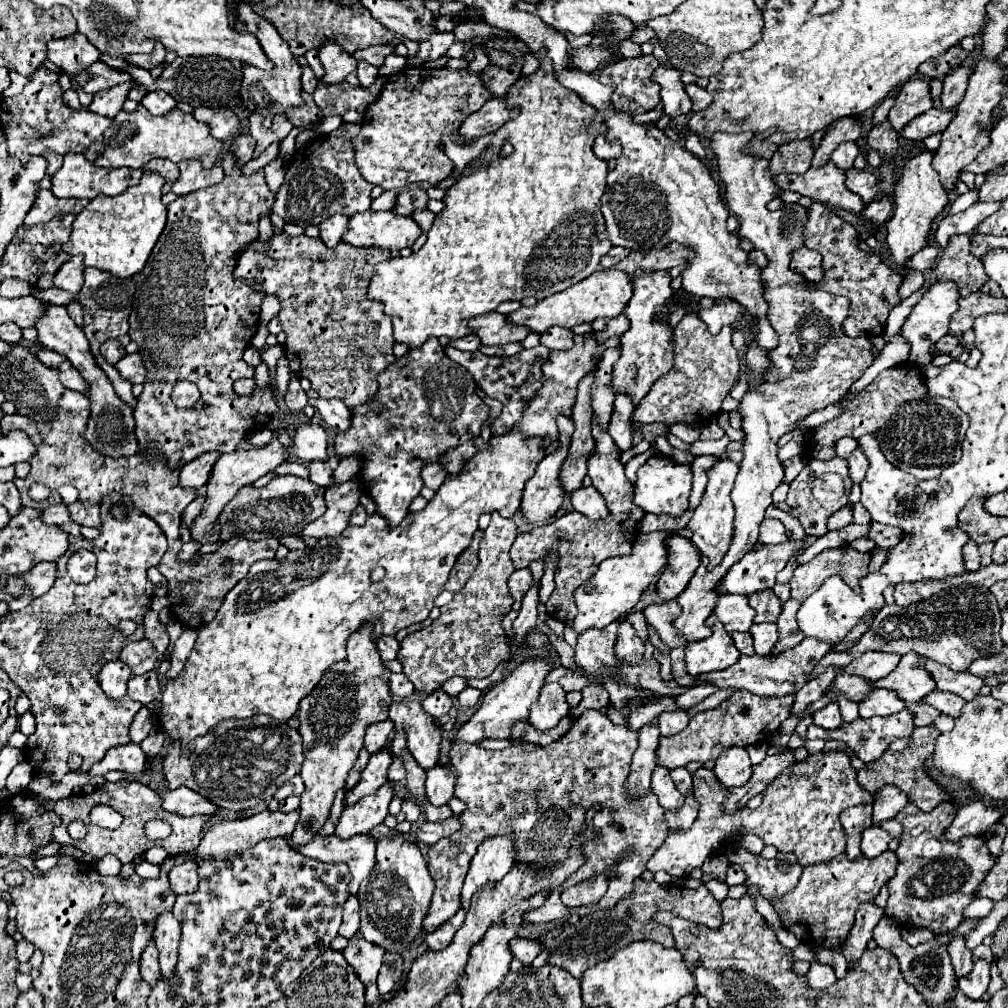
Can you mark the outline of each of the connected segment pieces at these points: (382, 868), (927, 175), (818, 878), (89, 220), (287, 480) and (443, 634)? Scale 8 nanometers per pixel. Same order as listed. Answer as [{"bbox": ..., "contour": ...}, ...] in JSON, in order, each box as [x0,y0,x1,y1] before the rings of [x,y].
[{"bbox":[357,835,435,953],"contour":[[[403,835],[381,837],[377,841],[375,857],[375,869],[371,871],[367,881],[363,881],[357,893],[361,903],[359,931],[367,941],[381,945],[385,951],[401,953],[411,945],[417,935],[421,935],[421,923],[427,915],[435,885],[419,847],[407,841]]]},{"bbox":[887,153,949,271],"contour":[[[919,153],[913,159],[907,159],[901,171],[901,181],[895,185],[895,209],[891,219],[887,221],[887,245],[891,251],[891,261],[899,271],[907,271],[907,259],[919,249],[927,247],[927,237],[935,217],[949,203],[943,185],[939,183],[939,175],[931,167],[933,153]]]},{"bbox":[771,851,897,951],"contour":[[[893,851],[881,853],[881,857],[875,859],[857,857],[857,861],[851,861],[849,857],[845,857],[845,853],[841,853],[831,861],[805,867],[795,889],[779,897],[779,901],[771,903],[779,915],[781,925],[813,951],[834,950],[847,939],[854,925],[857,907],[875,899],[881,887],[895,875],[895,867],[897,855]]]},{"bbox":[63,173,167,277],"contour":[[[143,173],[141,183],[125,189],[117,197],[97,195],[73,221],[71,237],[63,245],[69,255],[85,255],[87,267],[105,269],[117,277],[133,277],[143,271],[155,241],[165,229],[167,207],[161,203],[161,187],[165,179],[159,173]]]},{"bbox":[219,475,325,541],"contour":[[[293,475],[277,477],[273,483],[267,483],[261,489],[255,489],[251,485],[239,489],[233,501],[227,503],[223,515],[219,517],[221,523],[221,541],[227,541],[231,537],[243,537],[249,541],[269,539],[269,537],[285,537],[285,535],[297,535],[305,529],[309,519],[317,519],[325,513],[325,489],[319,489],[319,485],[311,483],[309,479],[299,479]]]},{"bbox":[397,513,515,693],"contour":[[[491,513],[491,523],[483,531],[477,553],[479,565],[475,567],[465,587],[453,595],[453,601],[449,605],[441,607],[441,617],[433,621],[433,625],[411,633],[401,641],[397,661],[403,665],[403,673],[419,693],[431,693],[439,689],[453,675],[459,675],[463,679],[489,677],[499,661],[507,657],[507,635],[501,627],[501,617],[509,613],[513,605],[513,599],[507,591],[507,579],[515,571],[509,557],[509,549],[515,537],[515,523],[501,517],[499,513]]]}]

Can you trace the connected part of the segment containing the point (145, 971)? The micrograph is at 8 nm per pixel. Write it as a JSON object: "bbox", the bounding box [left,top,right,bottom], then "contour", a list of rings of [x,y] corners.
{"bbox":[141,941,161,987],"contour":[[[149,941],[147,949],[141,955],[141,975],[143,975],[143,979],[151,987],[155,987],[157,981],[159,981],[159,977],[161,977],[161,973],[159,973],[159,961],[157,961],[157,949],[155,949],[153,941]]]}

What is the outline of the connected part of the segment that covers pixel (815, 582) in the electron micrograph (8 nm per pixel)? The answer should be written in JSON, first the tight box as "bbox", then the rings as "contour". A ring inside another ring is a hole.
{"bbox":[789,547,869,603],"contour":[[[853,547],[827,549],[793,571],[793,579],[789,583],[791,599],[803,603],[831,575],[843,575],[843,581],[849,587],[857,587],[859,579],[867,575],[869,561],[869,553],[859,553]]]}

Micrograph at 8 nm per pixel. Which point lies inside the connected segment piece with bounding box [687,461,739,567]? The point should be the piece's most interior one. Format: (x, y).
(712, 525)

